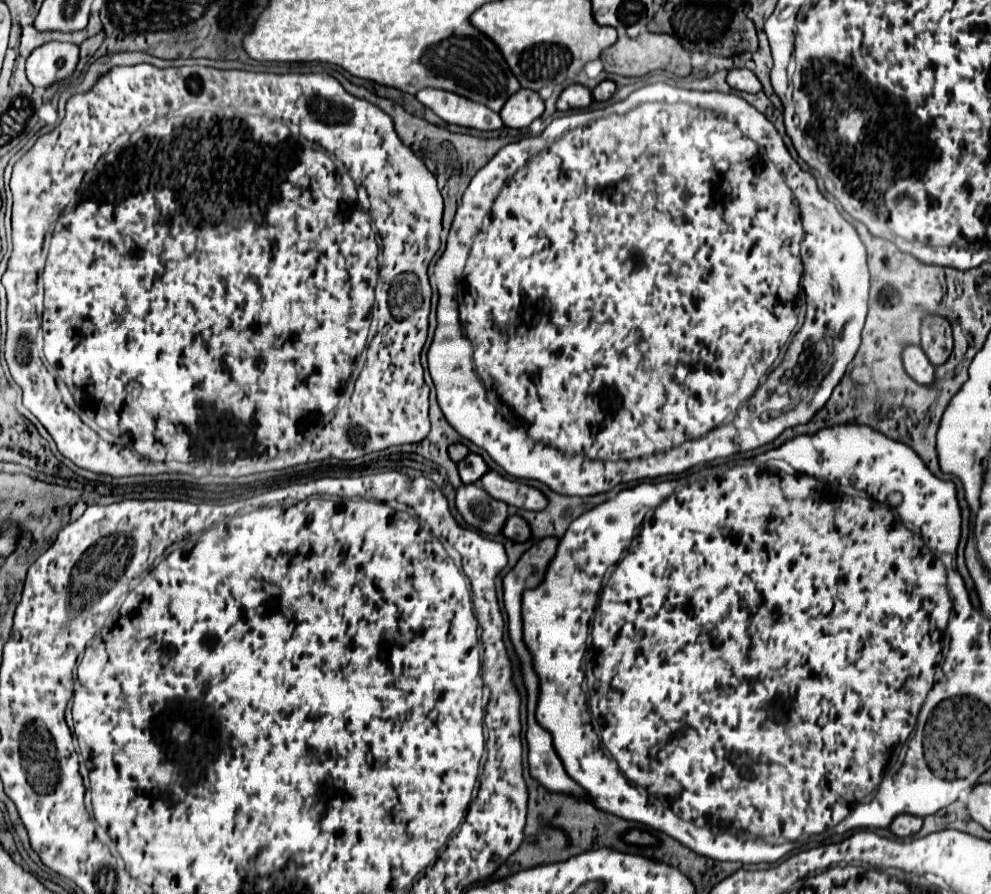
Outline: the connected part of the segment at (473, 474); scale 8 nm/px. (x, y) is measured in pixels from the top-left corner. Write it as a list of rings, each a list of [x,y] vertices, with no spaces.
[[[470,453],[466,459],[462,459],[458,463],[458,473],[460,473],[462,483],[476,483],[486,471],[488,471],[488,467],[486,467],[484,459],[476,453]]]

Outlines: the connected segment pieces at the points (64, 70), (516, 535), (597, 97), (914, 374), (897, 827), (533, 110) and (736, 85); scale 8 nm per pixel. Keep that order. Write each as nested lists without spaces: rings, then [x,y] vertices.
[[[50,41],[32,51],[26,61],[28,81],[38,89],[68,79],[78,65],[78,47],[72,43]]]
[[[510,515],[504,523],[502,535],[512,541],[528,541],[532,535],[528,533],[528,523],[520,515]]]
[[[606,79],[606,81],[602,81],[598,87],[594,87],[592,97],[594,97],[594,101],[608,101],[608,99],[610,99],[610,95],[612,95],[614,91],[616,91],[614,81]]]
[[[906,347],[904,349],[904,367],[906,373],[918,383],[918,385],[932,385],[934,383],[934,365],[928,361],[924,351],[920,347]]]
[[[898,815],[892,825],[890,825],[890,831],[896,835],[896,837],[912,837],[920,831],[922,827],[922,819],[920,817],[914,817],[914,815]]]
[[[520,89],[506,101],[506,105],[500,111],[500,117],[504,125],[510,129],[526,129],[542,113],[544,113],[544,103],[540,101],[538,93]]]
[[[730,69],[728,71],[728,85],[738,91],[758,93],[762,89],[758,77],[750,69]]]

